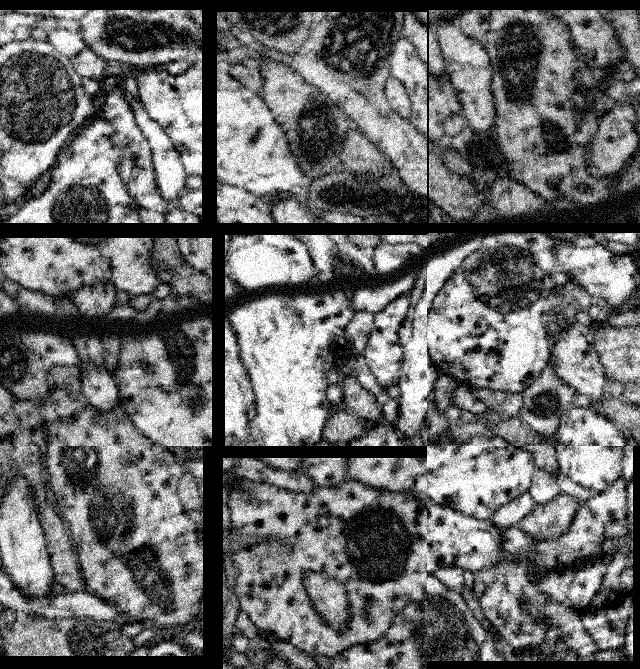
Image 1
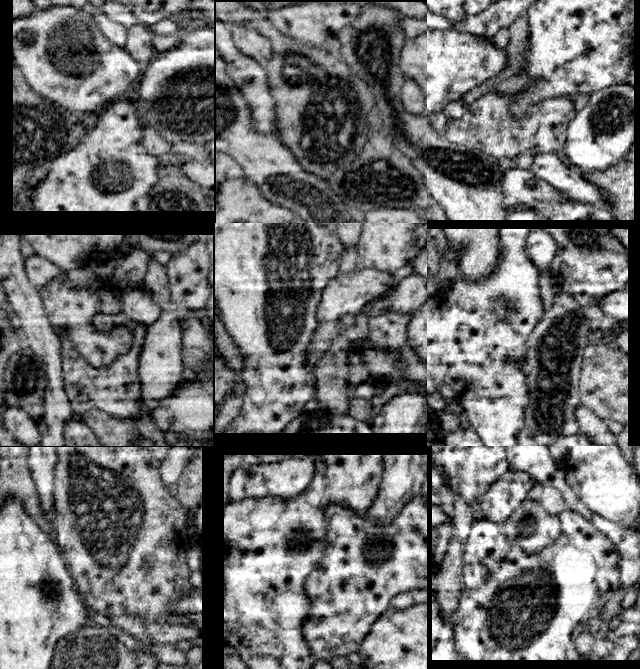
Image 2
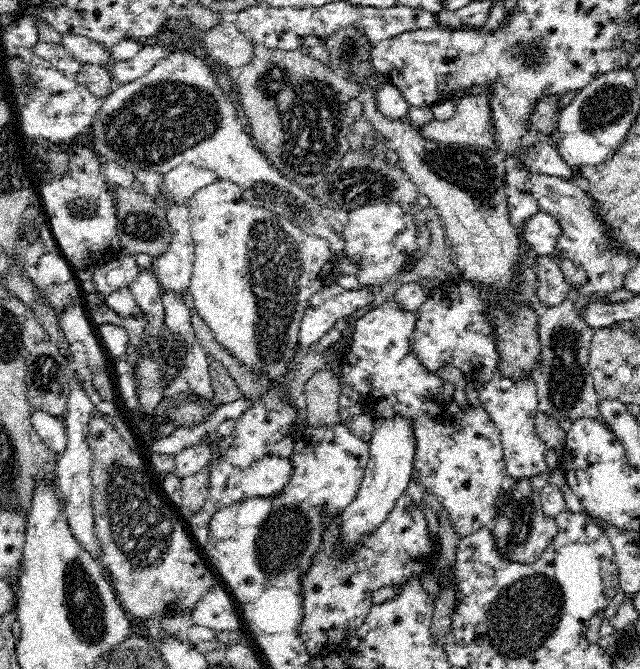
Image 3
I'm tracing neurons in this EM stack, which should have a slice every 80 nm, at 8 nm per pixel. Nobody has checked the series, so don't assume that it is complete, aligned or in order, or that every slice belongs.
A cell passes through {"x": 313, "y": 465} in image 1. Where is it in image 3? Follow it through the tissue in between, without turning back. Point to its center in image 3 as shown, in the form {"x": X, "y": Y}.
{"x": 267, "y": 477}

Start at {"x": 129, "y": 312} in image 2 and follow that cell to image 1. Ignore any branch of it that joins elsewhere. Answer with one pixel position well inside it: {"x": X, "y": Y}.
{"x": 291, "y": 317}

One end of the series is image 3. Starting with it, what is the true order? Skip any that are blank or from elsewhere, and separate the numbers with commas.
3, 2, 1

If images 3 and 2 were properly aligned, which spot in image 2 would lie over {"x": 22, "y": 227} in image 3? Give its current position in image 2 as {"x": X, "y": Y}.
{"x": 29, "y": 204}

